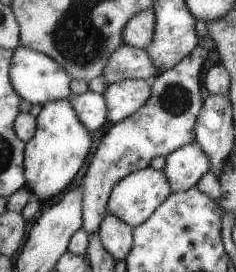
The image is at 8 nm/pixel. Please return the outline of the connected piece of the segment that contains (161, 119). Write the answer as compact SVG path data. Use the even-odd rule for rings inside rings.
M198 45L176 66L160 73L151 83L151 95L141 106L120 122L116 122L102 136L99 146L82 180L84 194L83 228L96 234L108 214L107 202L116 183L131 172L150 166L156 156L168 156L173 150L195 141L196 119L204 104L200 74L209 50Z

